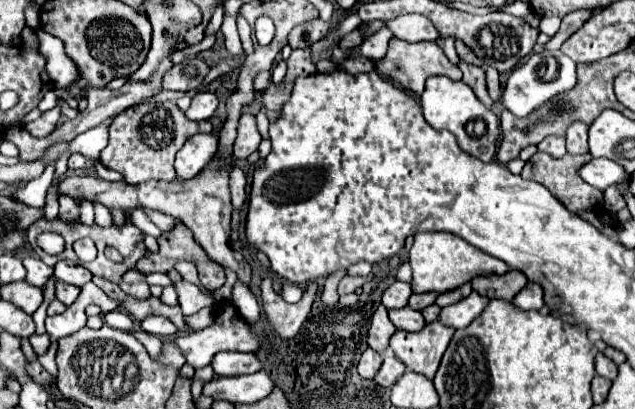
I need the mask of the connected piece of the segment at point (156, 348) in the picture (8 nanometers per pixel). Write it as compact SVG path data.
M133 331L133 335L145 345L145 349L149 351L149 355L151 355L151 359L159 359L161 357L161 353L163 353L163 343L161 343L161 339L159 337L155 337L155 335L151 335L151 333L145 333L145 331Z

